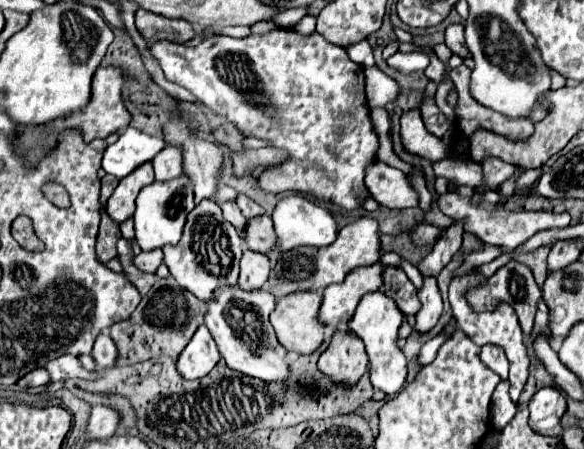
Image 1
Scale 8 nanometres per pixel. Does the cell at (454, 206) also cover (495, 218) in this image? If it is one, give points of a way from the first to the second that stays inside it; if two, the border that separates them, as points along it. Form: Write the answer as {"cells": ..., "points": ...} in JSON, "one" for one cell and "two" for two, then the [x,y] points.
{"cells":"one","points":[[477,218]]}

